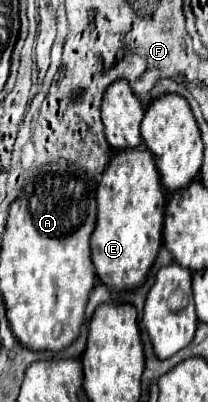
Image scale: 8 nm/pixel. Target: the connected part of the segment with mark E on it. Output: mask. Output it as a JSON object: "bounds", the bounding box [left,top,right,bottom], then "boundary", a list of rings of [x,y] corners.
{"bounds":[90,148,166,290],"boundary":[[[146,148],[116,152],[102,174],[96,200],[98,220],[90,242],[96,274],[110,290],[134,290],[144,284],[162,246],[166,200],[154,156]]]}

